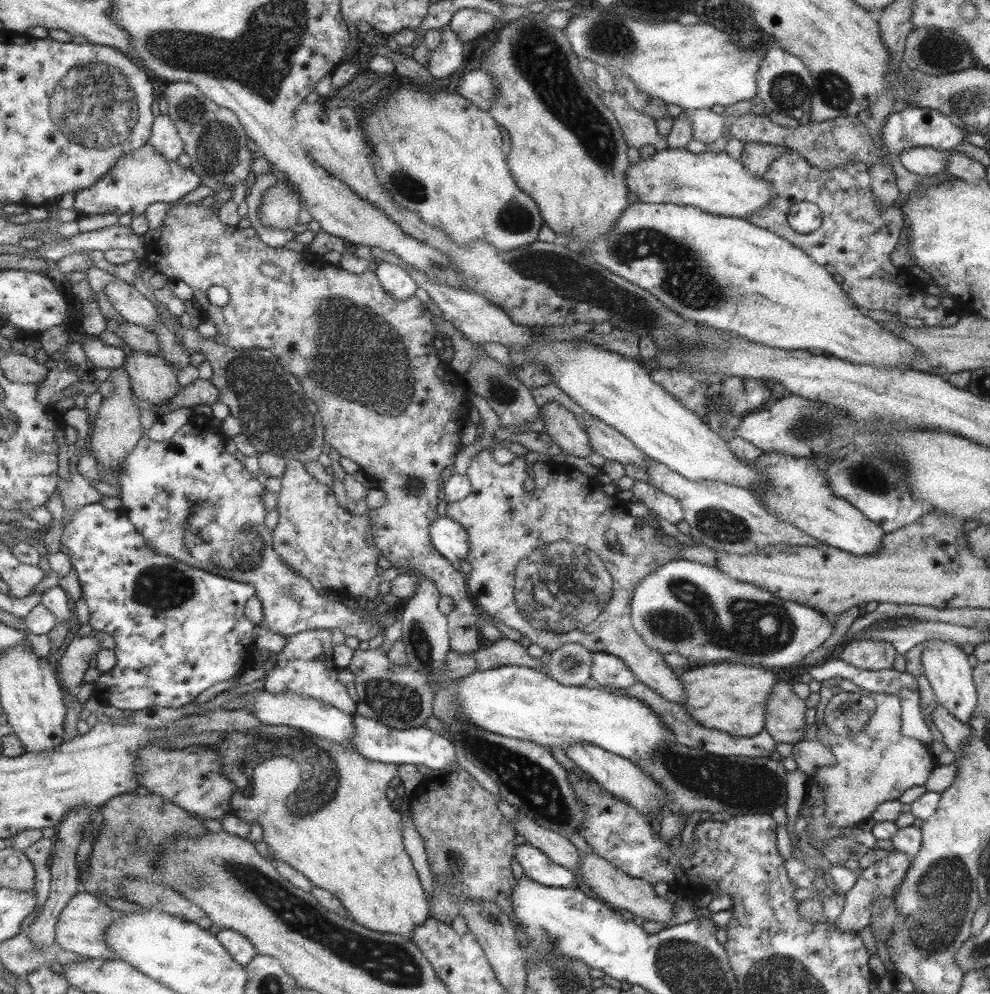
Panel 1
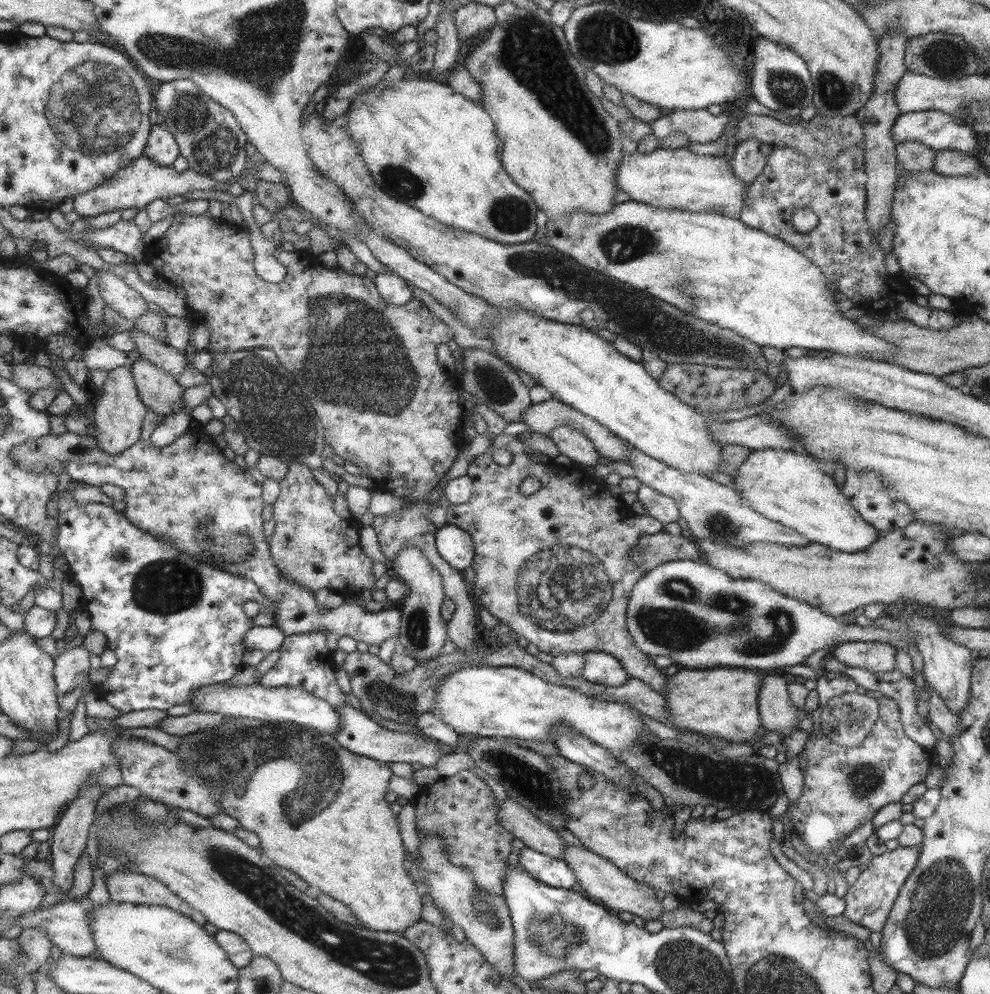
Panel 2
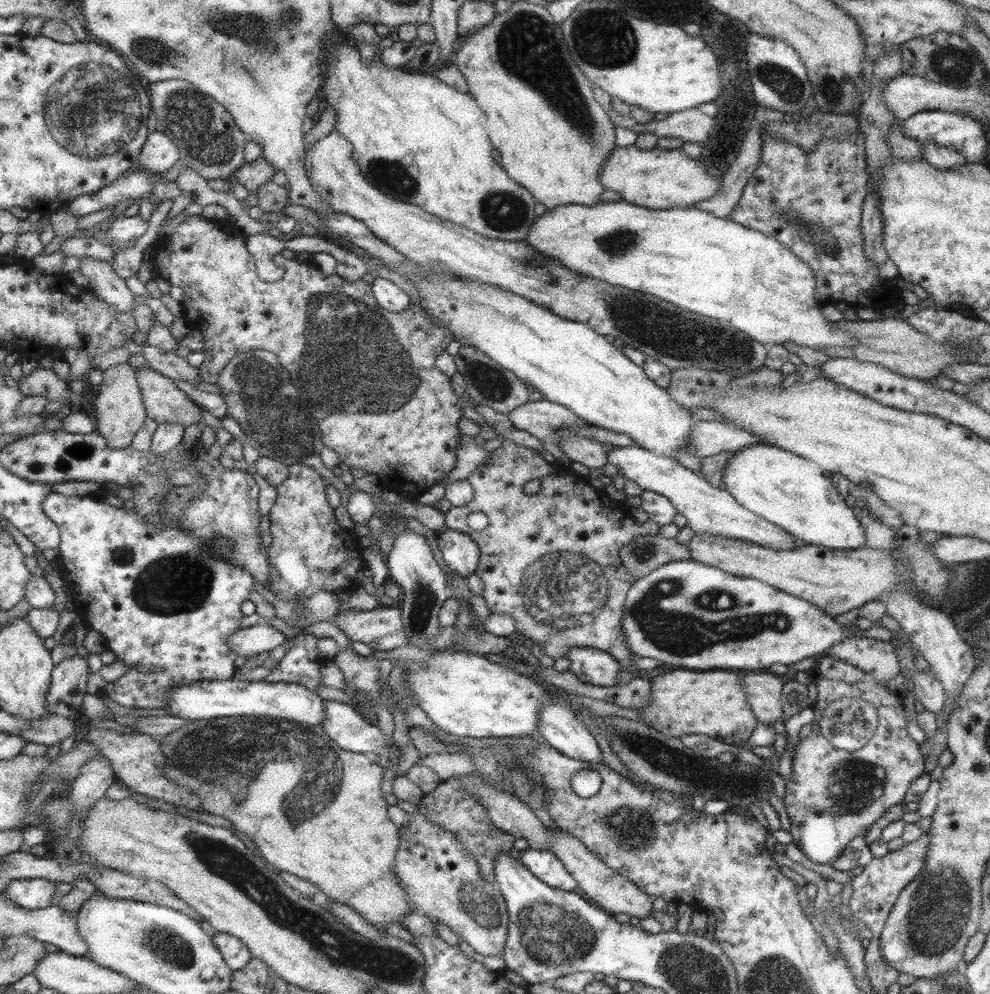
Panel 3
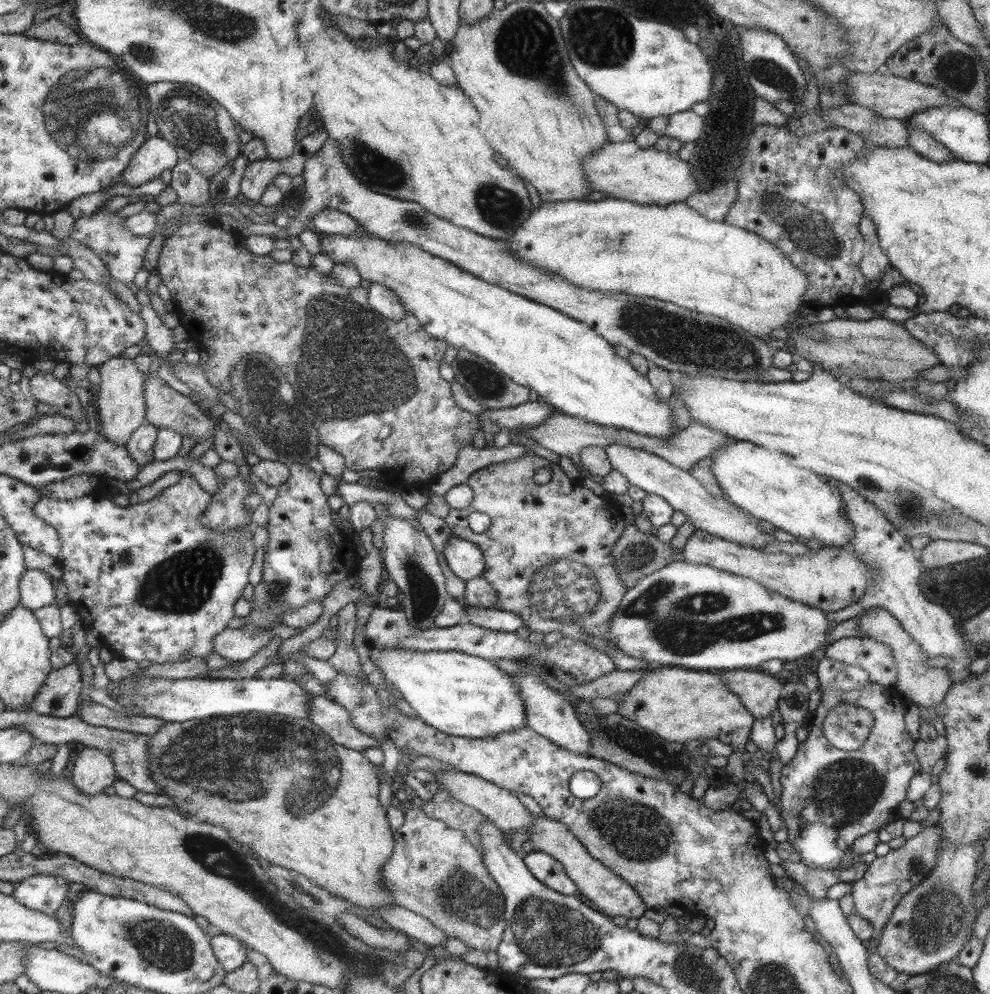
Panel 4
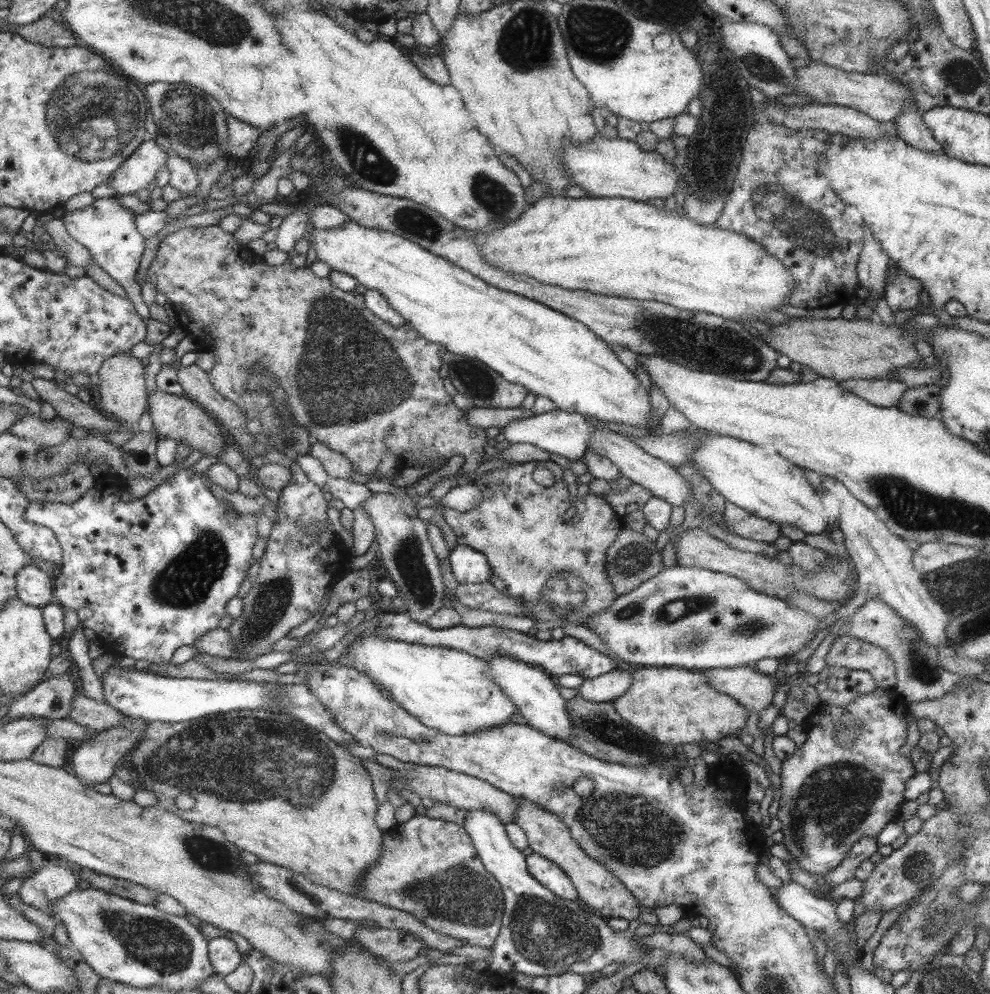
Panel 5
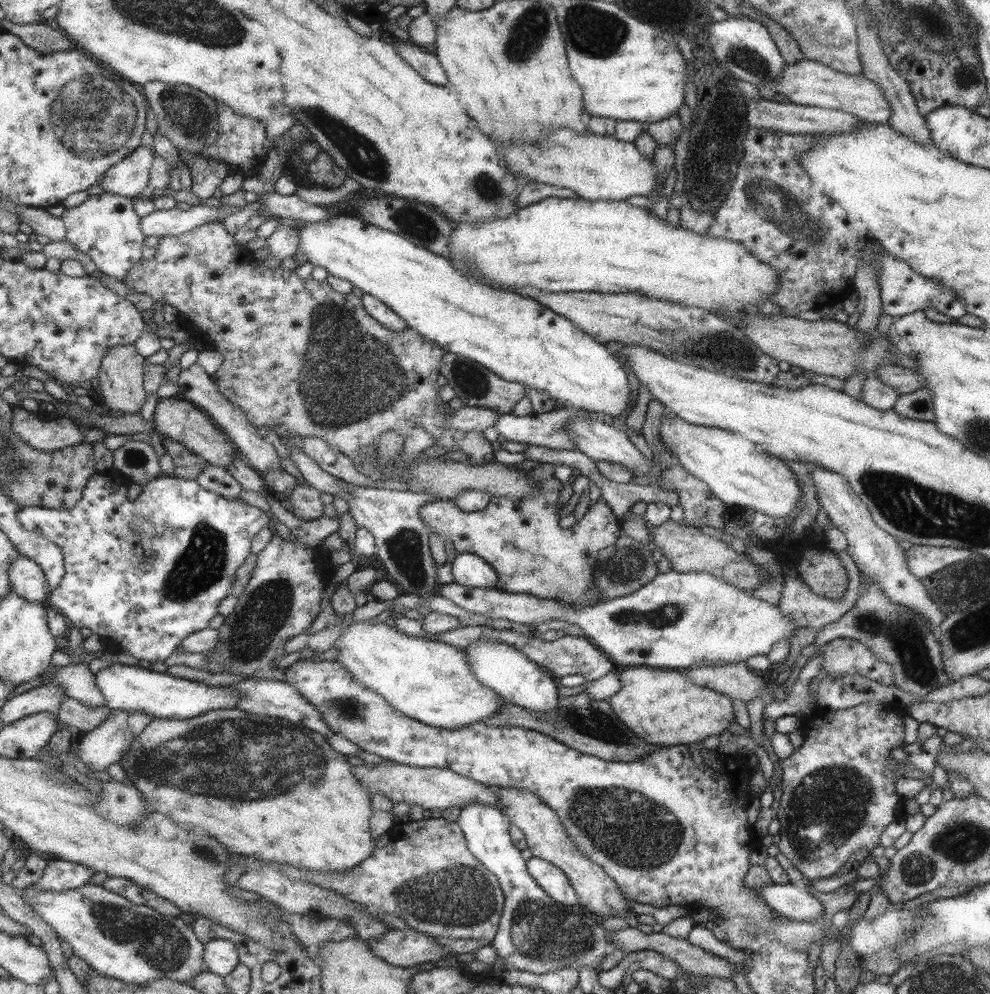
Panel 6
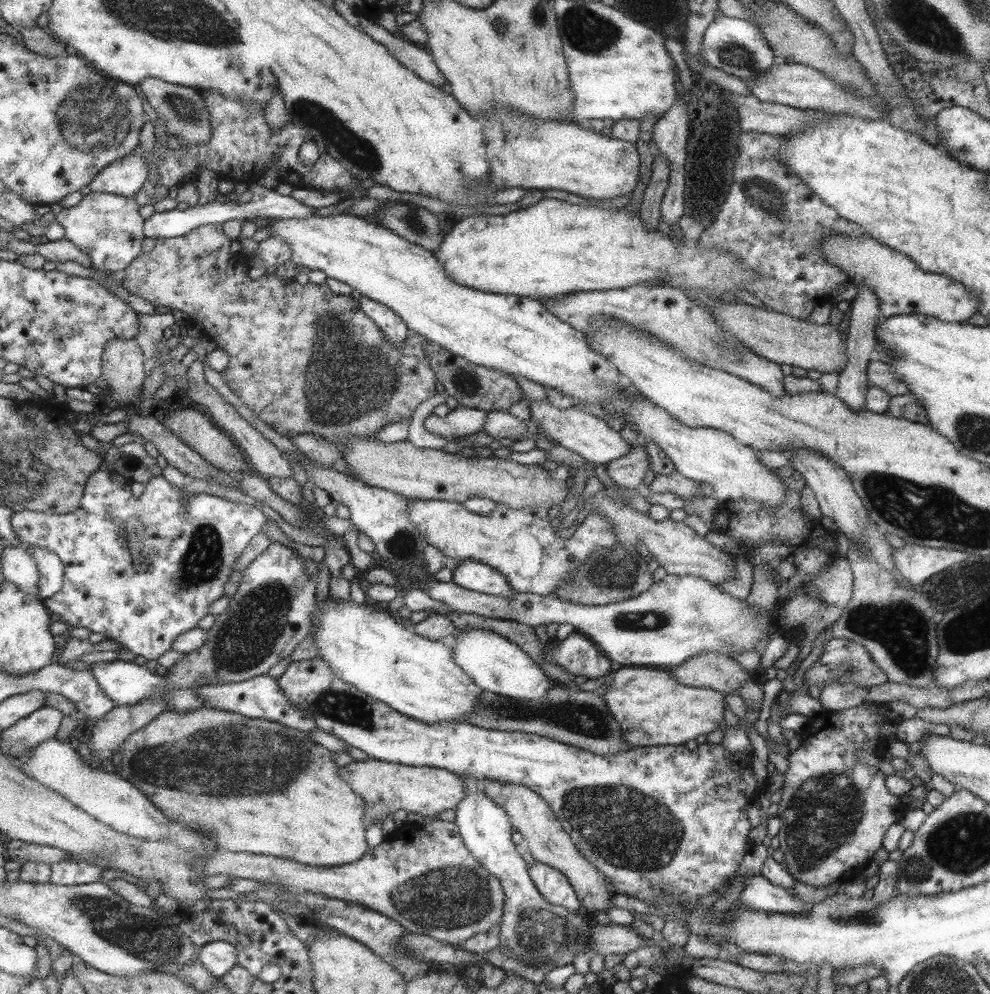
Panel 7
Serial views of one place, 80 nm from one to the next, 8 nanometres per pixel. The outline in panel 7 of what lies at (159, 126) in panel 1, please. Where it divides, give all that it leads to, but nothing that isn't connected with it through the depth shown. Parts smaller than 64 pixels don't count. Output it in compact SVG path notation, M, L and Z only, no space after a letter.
M140 148L122 159L115 160L91 181L91 192L134 197L149 178L149 166Z

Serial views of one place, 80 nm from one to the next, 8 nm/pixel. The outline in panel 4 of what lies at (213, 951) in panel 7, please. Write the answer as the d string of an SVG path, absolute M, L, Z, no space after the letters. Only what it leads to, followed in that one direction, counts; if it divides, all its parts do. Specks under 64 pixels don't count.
M216 931L211 934L211 944L218 962L228 973L242 967L247 960L246 945L238 938Z

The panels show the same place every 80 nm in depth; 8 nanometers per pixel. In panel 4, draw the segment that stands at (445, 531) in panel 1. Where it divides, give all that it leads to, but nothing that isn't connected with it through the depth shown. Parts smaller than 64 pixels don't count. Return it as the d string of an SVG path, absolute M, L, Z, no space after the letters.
M452 535L446 540L442 553L451 572L464 583L482 577L485 556L478 545Z

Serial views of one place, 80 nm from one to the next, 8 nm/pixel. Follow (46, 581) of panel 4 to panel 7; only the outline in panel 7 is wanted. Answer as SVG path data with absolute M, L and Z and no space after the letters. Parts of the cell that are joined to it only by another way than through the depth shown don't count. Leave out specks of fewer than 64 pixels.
M6 546L1 553L1 568L6 581L19 585L27 594L37 595L41 573L37 559L25 547Z

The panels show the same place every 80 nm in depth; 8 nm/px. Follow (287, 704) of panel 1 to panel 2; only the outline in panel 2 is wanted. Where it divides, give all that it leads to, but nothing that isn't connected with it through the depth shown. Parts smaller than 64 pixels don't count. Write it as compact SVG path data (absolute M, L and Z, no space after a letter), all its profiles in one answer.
M210 684L195 689L188 703L194 706L196 712L218 712L219 714L234 716L234 718L257 719L259 722L297 723L311 728L313 732L327 733L331 736L340 723L334 708L329 706L327 702L306 693L303 689L290 686L265 688L259 684Z

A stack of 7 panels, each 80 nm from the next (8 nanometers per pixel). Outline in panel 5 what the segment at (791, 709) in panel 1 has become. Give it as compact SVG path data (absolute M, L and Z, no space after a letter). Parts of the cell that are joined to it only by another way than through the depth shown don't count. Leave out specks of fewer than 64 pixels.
M746 665L705 669L702 673L711 688L733 697L747 711L759 714L760 710L771 704L776 686L765 673L755 672Z

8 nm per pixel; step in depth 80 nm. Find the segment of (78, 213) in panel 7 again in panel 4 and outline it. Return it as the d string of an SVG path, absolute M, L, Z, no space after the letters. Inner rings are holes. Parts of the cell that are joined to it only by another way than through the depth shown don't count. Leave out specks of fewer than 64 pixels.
M107 204L99 205L99 208L90 215L82 216L75 221L71 237L80 240L92 251L95 251L99 258L107 265L115 282L122 282L127 286L136 288L136 276L145 264L145 254L149 248L151 236L139 236L132 233L126 225L126 219L115 212L109 212ZM150 305L143 306L141 308L141 316L147 326L147 341L148 346L161 359L166 359L170 356L171 350L173 350L173 336L171 336L171 330L161 322L157 312L151 308Z

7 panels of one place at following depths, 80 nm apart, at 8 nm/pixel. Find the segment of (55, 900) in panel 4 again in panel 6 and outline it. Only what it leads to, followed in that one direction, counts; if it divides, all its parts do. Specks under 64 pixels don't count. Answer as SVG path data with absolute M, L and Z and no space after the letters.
M51 858L46 875L31 887L51 889L55 892L73 890L87 885L87 882L95 876L95 872L95 869L84 864Z

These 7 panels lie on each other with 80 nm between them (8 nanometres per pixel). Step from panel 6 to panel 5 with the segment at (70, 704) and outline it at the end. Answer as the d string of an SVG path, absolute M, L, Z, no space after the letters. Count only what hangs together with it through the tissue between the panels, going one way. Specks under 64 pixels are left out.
M85 694L75 695L68 718L98 732L120 725L127 716L107 702L89 698Z

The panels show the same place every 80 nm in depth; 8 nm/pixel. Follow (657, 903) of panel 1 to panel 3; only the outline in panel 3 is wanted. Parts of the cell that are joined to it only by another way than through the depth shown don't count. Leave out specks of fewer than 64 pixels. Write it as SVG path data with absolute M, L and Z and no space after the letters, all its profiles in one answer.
M553 829L549 831L551 837L553 837L551 838L551 848L549 848L549 851L565 865L566 871L577 881L579 890L589 900L598 904L599 908L611 912L611 915L625 914L628 917L637 919L650 916L652 901L633 881L627 880L626 877L615 872L609 865L595 857L593 853L589 853L586 846L577 837L561 830L559 832L555 832Z

